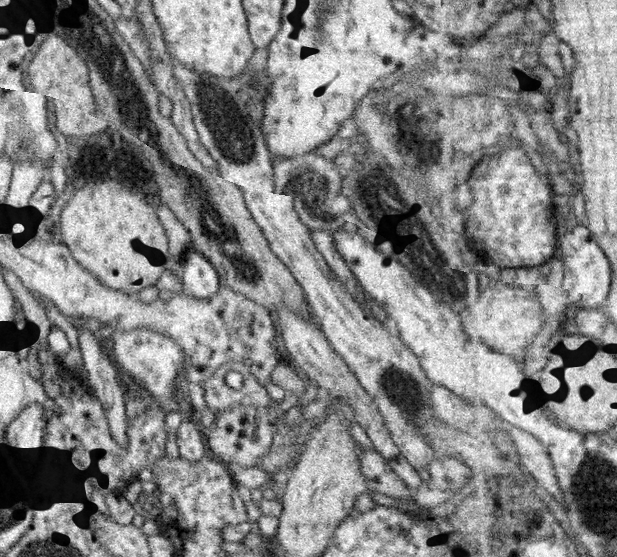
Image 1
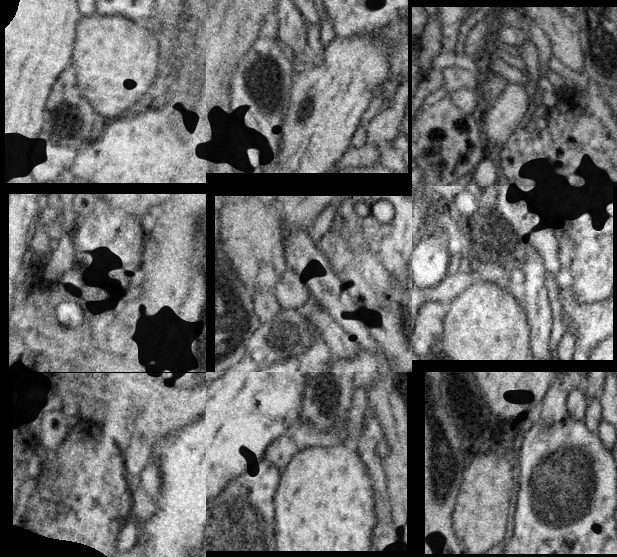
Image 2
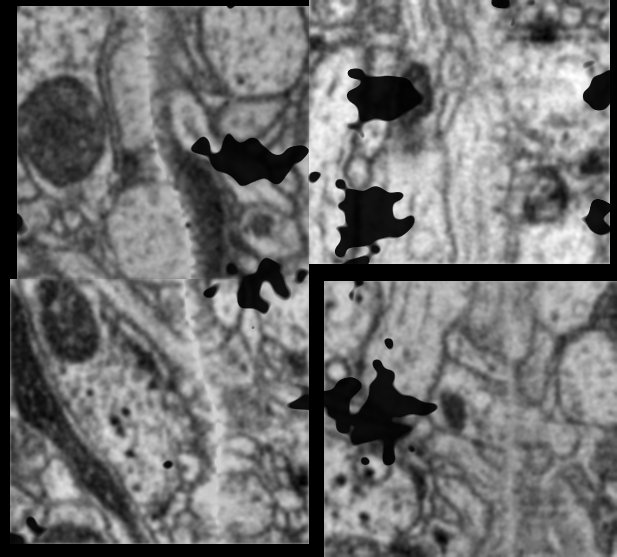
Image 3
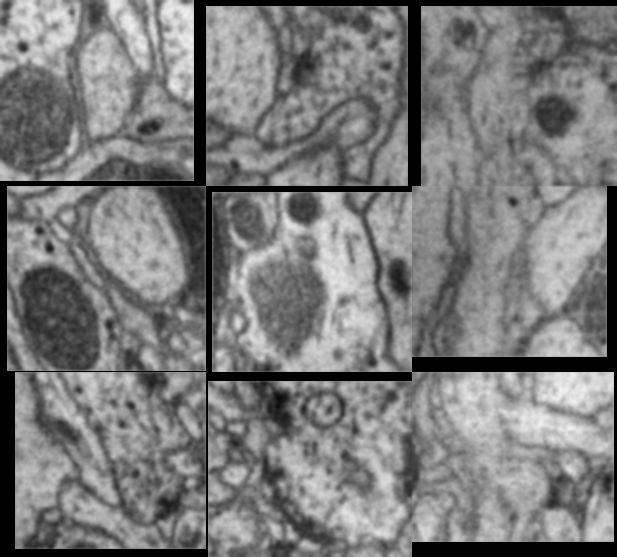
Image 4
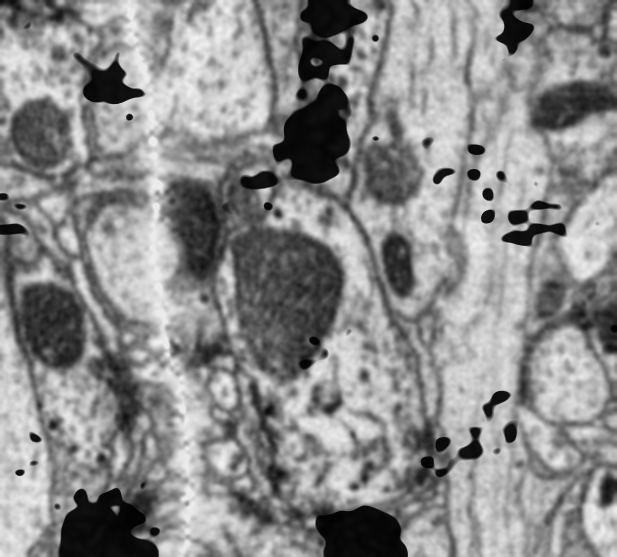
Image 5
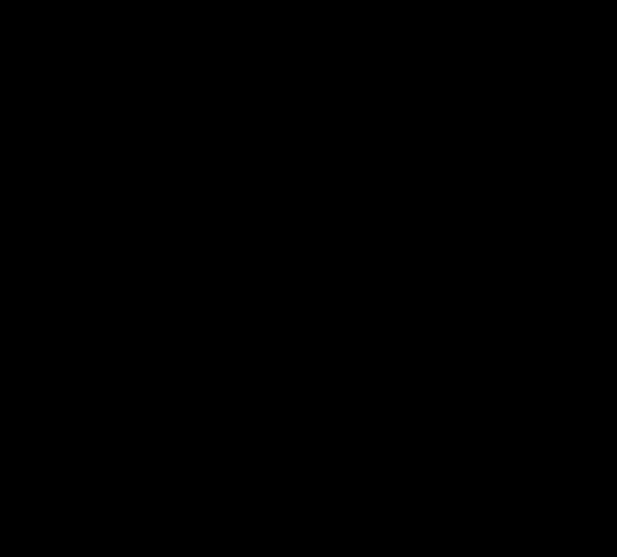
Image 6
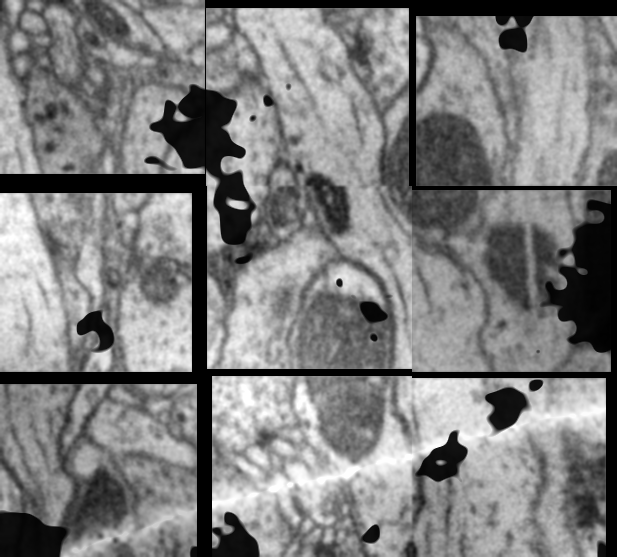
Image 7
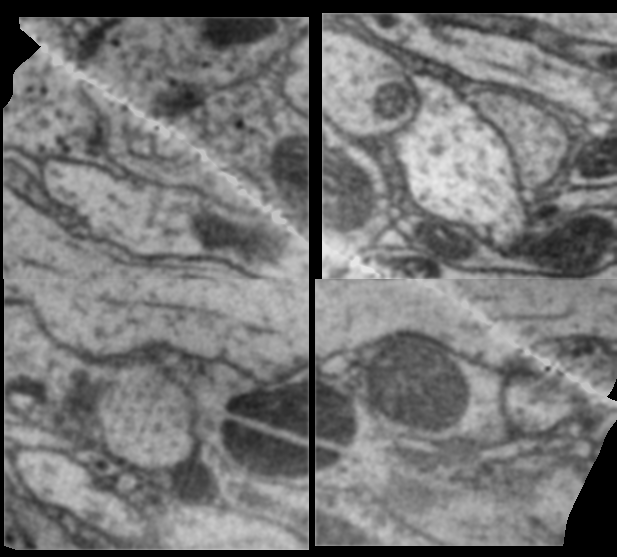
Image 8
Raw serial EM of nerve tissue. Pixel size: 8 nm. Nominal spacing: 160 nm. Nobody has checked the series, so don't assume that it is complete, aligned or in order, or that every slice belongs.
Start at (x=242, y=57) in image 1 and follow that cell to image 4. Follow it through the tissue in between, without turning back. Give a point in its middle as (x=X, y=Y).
(x=224, y=56)

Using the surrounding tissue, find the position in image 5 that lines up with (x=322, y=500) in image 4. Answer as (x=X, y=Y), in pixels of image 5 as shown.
(x=319, y=484)

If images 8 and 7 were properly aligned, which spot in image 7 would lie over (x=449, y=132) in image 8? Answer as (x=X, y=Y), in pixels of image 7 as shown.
(x=169, y=230)

